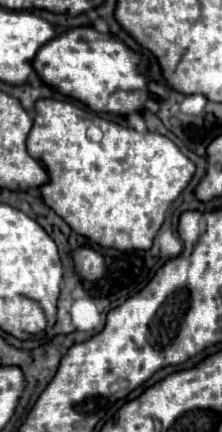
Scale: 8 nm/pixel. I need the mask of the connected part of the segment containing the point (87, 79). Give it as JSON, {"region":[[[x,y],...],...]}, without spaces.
{"region":[[[89,26],[61,32],[59,38],[41,46],[39,54],[35,54],[33,66],[37,76],[47,82],[47,86],[83,102],[95,112],[125,116],[143,110],[147,100],[147,76],[143,72],[147,66],[145,58],[109,34],[101,34]]]}

